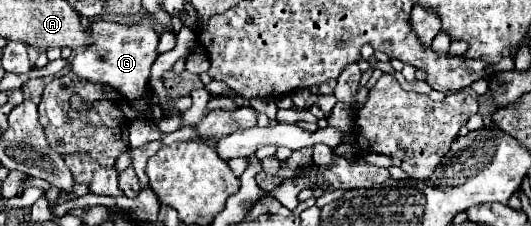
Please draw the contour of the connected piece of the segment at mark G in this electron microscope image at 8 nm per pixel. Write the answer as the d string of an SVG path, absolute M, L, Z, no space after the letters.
M94 19L90 23L90 33L94 39L94 45L76 51L72 57L70 69L82 79L88 79L92 83L104 83L124 95L140 113L144 113L150 105L150 67L156 61L158 53L158 35L152 31L148 19L142 19L138 25L120 25L104 19Z

